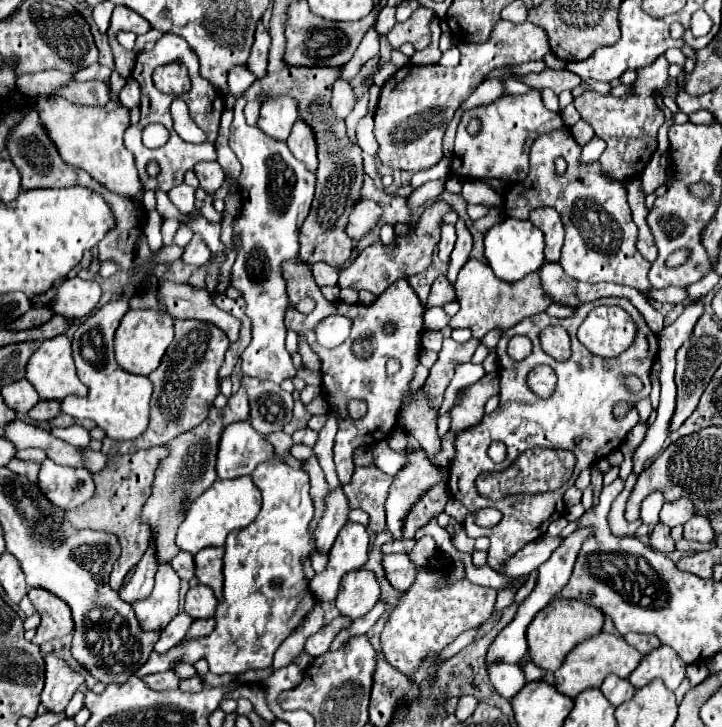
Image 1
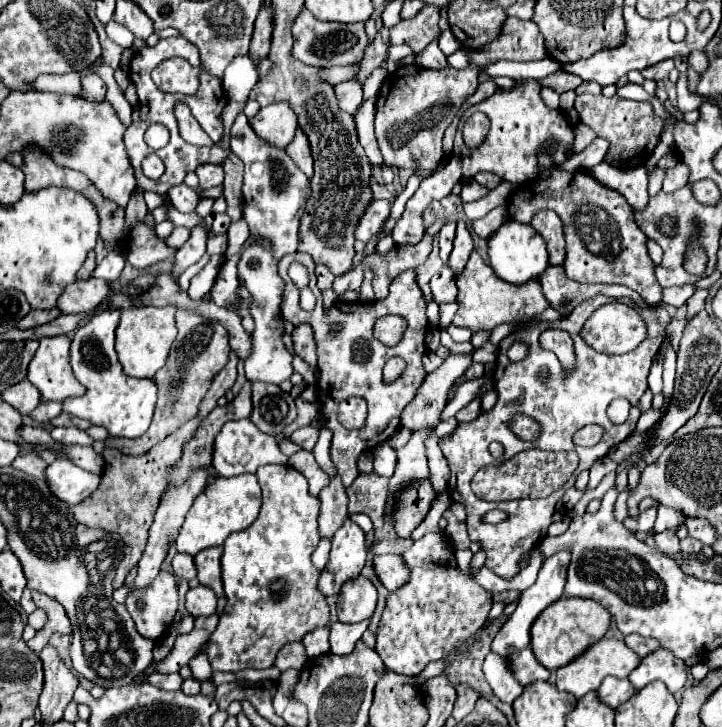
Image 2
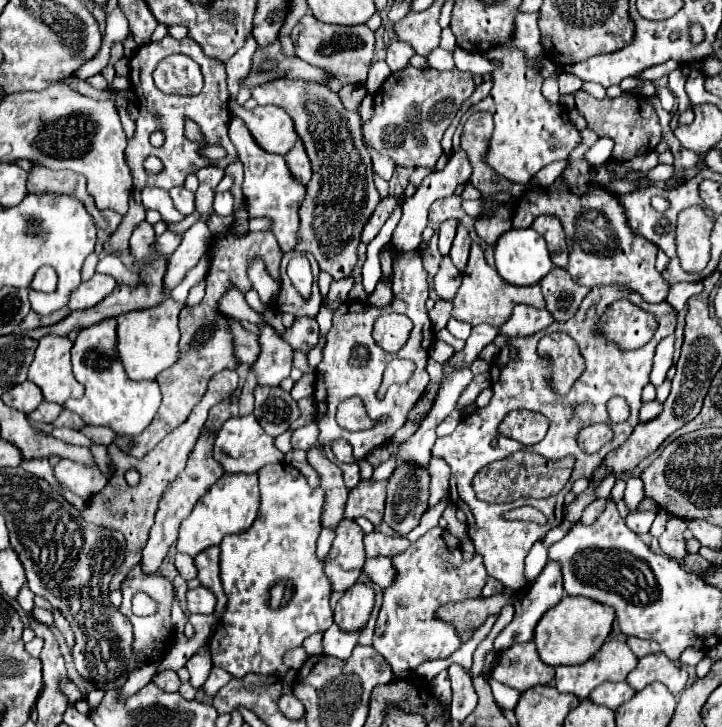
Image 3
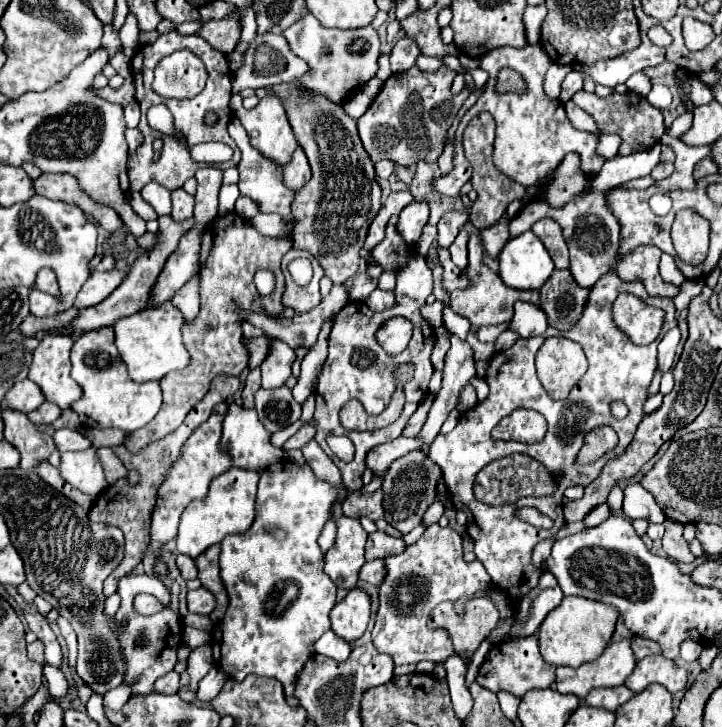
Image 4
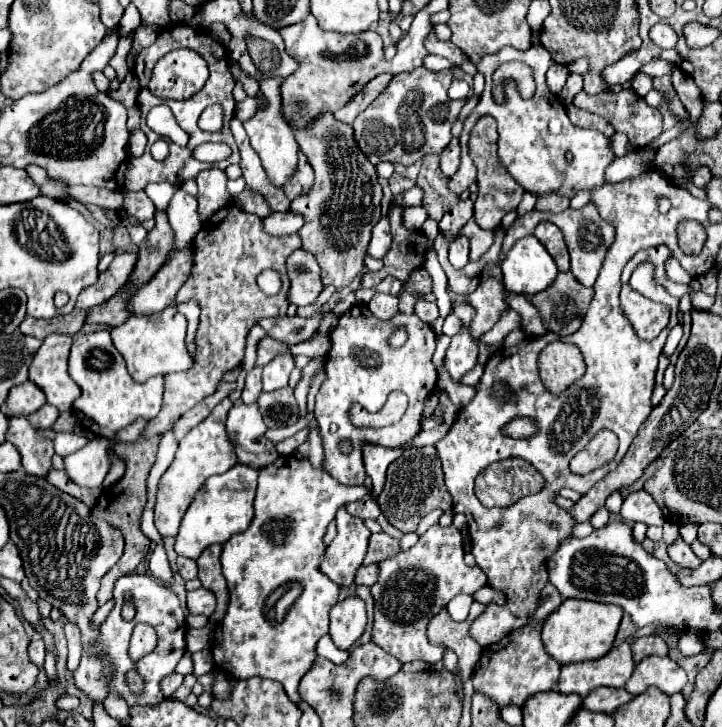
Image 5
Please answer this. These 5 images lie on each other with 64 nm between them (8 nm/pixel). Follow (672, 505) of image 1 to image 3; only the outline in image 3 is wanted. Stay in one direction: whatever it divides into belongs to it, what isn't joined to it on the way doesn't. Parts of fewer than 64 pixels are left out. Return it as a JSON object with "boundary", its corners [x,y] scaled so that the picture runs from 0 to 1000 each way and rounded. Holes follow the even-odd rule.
{"boundary":[[[911,702],[911,710],[909,710],[909,715],[906,715],[903,726],[900,726],[900,735],[903,735],[906,740],[911,740],[911,737],[920,732],[920,726],[922,726],[925,715],[931,715],[931,713],[934,713],[934,710],[925,710],[925,704]]]}

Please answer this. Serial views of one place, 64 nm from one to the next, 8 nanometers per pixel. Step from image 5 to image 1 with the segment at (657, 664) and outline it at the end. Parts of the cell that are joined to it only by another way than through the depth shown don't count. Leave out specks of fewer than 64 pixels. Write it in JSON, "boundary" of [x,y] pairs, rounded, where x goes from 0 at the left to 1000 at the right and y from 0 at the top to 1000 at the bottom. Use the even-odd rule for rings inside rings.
{"boundary":[[[914,889],[909,894],[903,894],[900,900],[889,902],[884,919],[873,927],[873,938],[881,946],[895,944],[903,933],[917,933],[920,941],[928,949],[936,949],[942,944],[942,938],[947,935],[950,927],[950,913],[947,908],[942,908],[936,902],[936,897],[931,897],[931,891],[925,889]]]}

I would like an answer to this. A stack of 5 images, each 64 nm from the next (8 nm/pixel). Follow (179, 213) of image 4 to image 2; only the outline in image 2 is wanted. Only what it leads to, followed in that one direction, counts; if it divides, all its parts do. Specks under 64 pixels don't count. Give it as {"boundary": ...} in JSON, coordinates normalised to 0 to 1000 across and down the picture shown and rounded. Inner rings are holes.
{"boundary":[[[249,253],[249,256],[241,256],[235,264],[233,264],[233,272],[235,278],[241,281],[244,289],[249,292],[266,292],[274,281],[274,264],[258,253]]]}

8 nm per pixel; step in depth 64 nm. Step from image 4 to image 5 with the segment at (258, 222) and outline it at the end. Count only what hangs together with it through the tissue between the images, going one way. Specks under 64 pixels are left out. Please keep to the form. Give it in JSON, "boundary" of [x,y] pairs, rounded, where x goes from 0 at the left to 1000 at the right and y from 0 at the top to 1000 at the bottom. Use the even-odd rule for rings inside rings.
{"boundary":[[[403,289],[393,292],[393,294],[374,294],[368,300],[363,300],[366,316],[374,319],[374,325],[391,325],[391,322],[407,322],[418,314],[421,300],[404,294]]]}

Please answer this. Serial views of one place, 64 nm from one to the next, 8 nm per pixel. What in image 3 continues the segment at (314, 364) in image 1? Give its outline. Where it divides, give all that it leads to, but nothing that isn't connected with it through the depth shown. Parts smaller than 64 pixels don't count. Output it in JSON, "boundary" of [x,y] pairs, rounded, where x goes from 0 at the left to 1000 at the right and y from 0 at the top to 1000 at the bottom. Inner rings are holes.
{"boundary":[[[410,437],[407,448],[396,454],[393,468],[421,487],[427,487],[440,473],[440,446],[432,437]]]}

